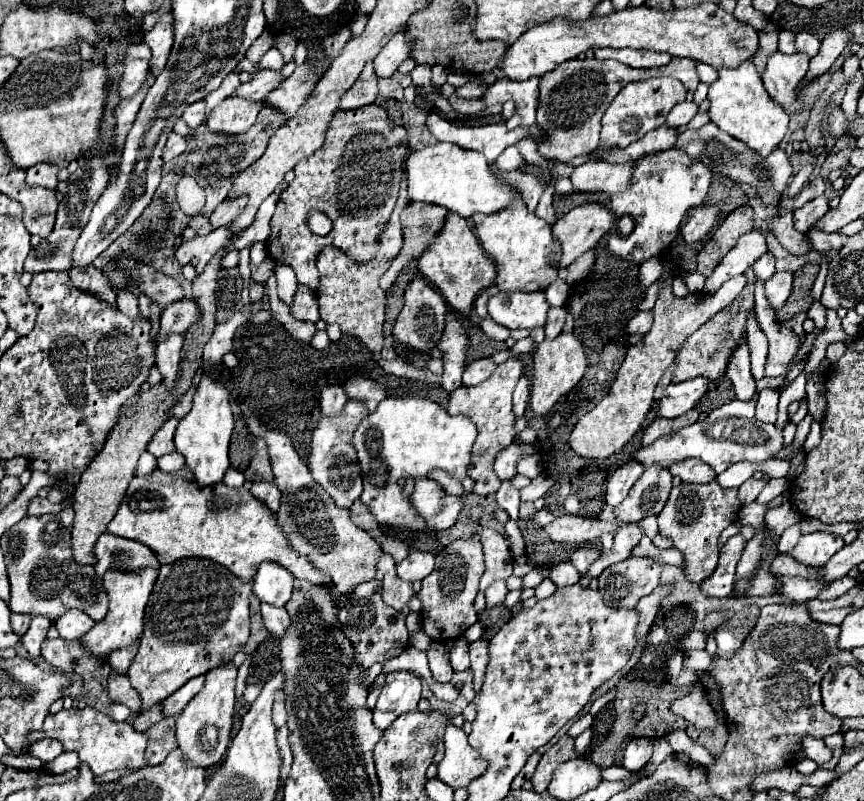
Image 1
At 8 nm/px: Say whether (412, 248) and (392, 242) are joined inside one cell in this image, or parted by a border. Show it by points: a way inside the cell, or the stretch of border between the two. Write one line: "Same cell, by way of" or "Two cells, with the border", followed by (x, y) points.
Two cells, with the border (387, 292), (385, 289), (382, 289), (381, 278), (402, 250), (403, 233), (400, 213), (411, 202)

